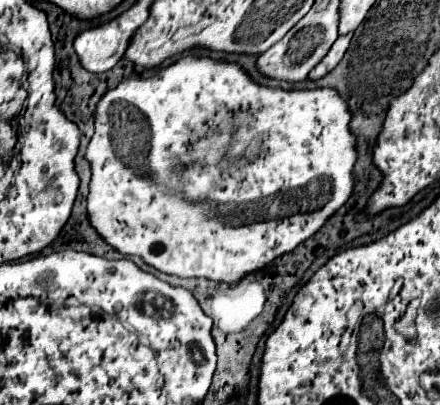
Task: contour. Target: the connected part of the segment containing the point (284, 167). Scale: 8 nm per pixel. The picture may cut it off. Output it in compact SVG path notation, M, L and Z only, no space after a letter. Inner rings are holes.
M183 56L177 62L173 62L167 68L157 70L149 78L123 78L117 88L107 90L99 100L99 106L95 110L95 134L87 146L85 160L91 166L91 182L89 182L89 196L87 196L87 218L89 224L95 228L95 232L119 254L123 256L139 256L145 264L153 266L155 270L177 276L177 278L207 278L213 282L225 282L231 288L241 282L251 272L257 272L271 264L275 258L295 250L301 242L311 238L325 222L347 202L355 188L355 162L357 162L357 138L349 128L351 112L347 102L337 102L337 90L335 88L313 88L311 90L285 91L282 88L261 86L251 80L247 70L235 62L227 60L215 60L209 56ZM225 134L227 137L227 151L223 155L226 160L234 161L239 167L238 171L231 171L231 176L225 174L221 178L221 171L214 169L214 164L221 164L221 157L217 161L210 154L211 142L214 136ZM183 164L191 164L187 172L179 172ZM207 199L221 202L223 218L215 215L208 204Z

